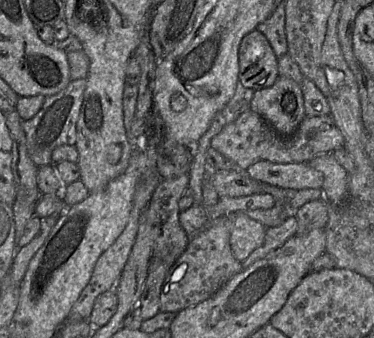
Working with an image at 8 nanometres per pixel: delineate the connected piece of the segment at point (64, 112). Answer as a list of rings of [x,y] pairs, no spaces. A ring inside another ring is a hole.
[[[86,78],[71,80],[60,92],[45,96],[41,109],[29,120],[22,122],[26,137],[29,157],[37,167],[53,165],[51,155],[53,150],[61,145],[75,145],[76,123],[83,102]]]

